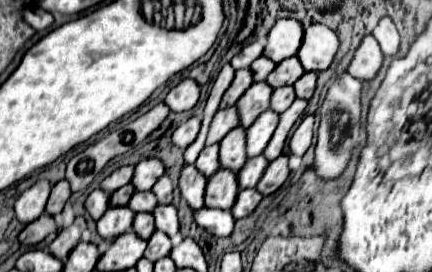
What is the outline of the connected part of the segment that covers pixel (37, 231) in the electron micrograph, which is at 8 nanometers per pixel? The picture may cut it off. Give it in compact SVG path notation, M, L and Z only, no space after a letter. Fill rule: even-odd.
M42 214L40 218L36 218L34 222L24 226L24 230L20 232L18 240L20 240L22 246L36 246L48 234L54 234L54 232L56 232L56 224L54 224L52 216L50 214Z

